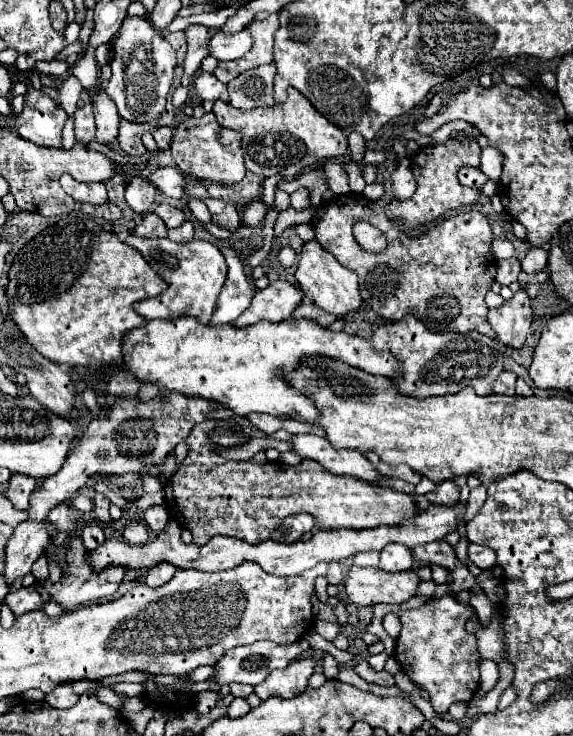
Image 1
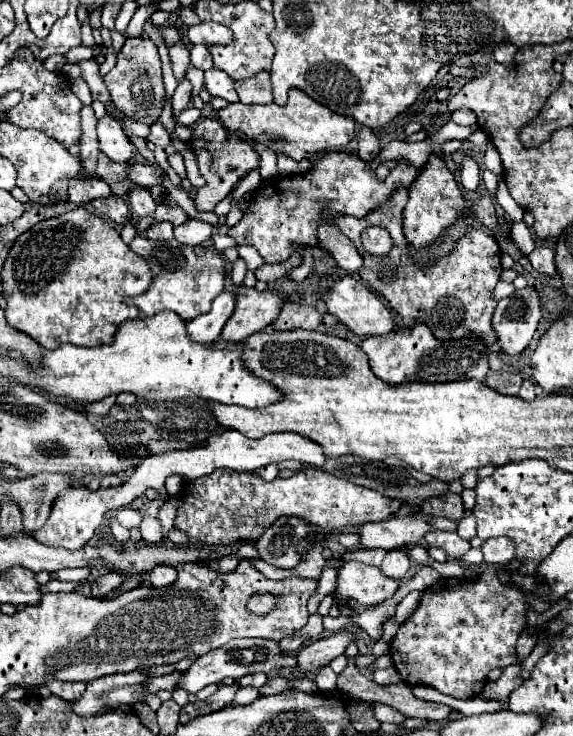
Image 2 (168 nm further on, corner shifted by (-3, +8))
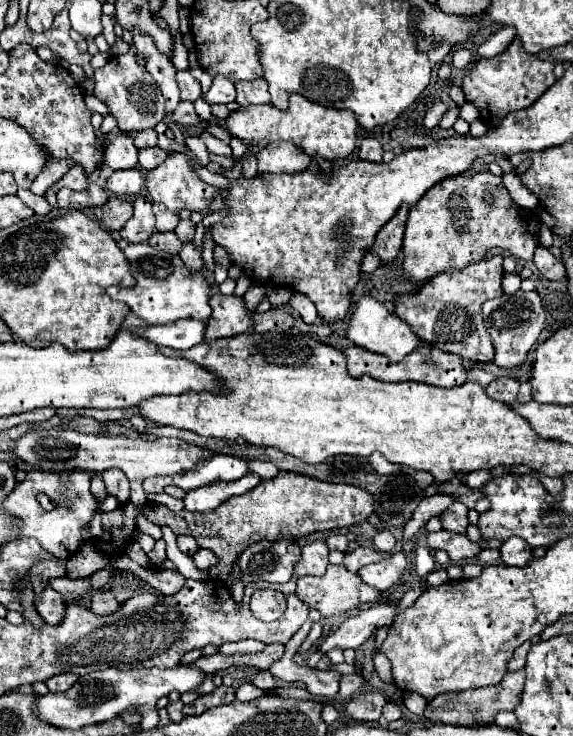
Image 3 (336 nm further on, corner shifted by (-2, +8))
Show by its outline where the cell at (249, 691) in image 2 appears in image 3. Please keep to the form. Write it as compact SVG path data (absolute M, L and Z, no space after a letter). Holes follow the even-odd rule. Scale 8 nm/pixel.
M242 683L242 685L236 689L236 699L242 701L242 703L254 701L254 699L258 699L258 697L262 697L262 695L264 695L264 691L258 689L258 687L252 685L252 683Z

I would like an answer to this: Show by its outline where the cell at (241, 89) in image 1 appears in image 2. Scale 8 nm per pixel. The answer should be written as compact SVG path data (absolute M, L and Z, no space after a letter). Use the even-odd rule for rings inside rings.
M259 71L249 79L235 81L235 91L239 95L241 103L271 103L273 91L271 91L271 73Z

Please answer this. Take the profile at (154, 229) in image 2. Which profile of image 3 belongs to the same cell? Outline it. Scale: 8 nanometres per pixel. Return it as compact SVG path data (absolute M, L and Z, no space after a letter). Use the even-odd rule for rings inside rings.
M154 233L148 241L154 249L170 253L170 255L178 255L182 249L182 243L178 241L178 237L174 233Z

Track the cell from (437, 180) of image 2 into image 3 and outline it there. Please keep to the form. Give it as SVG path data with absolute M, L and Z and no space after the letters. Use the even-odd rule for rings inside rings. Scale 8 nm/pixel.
M480 171L472 179L458 175L448 177L428 189L424 197L410 209L404 231L404 263L402 277L422 287L438 273L460 271L470 263L484 259L492 249L510 251L516 259L530 261L538 243L540 217L512 201L502 185L502 177ZM482 193L494 195L494 207L488 207Z

